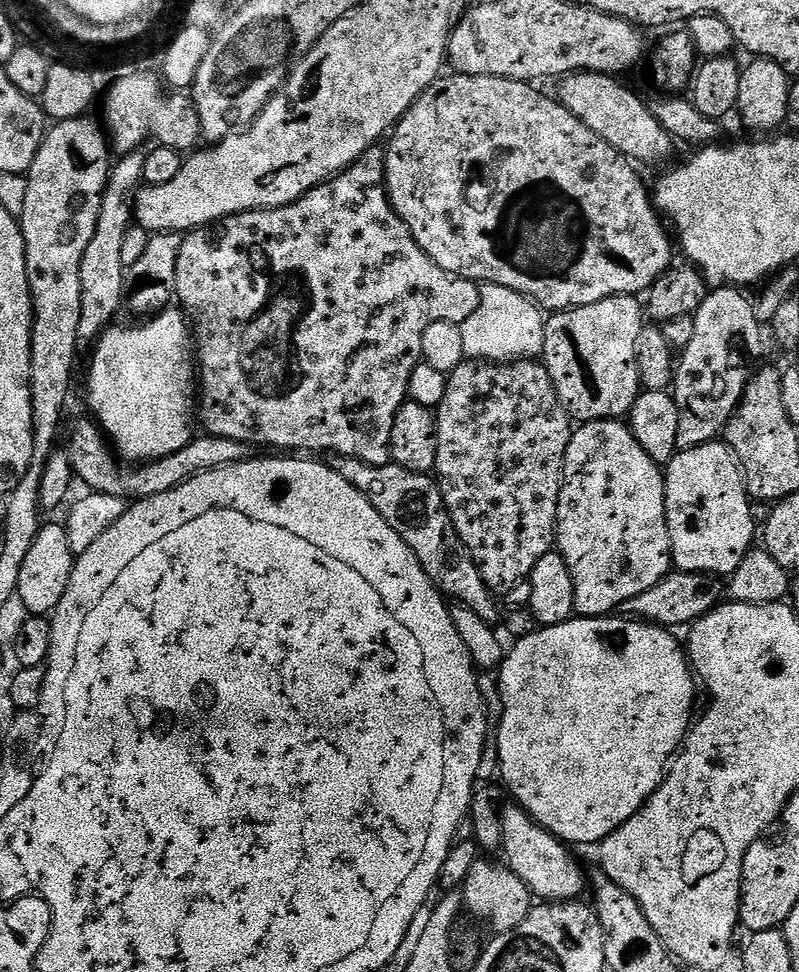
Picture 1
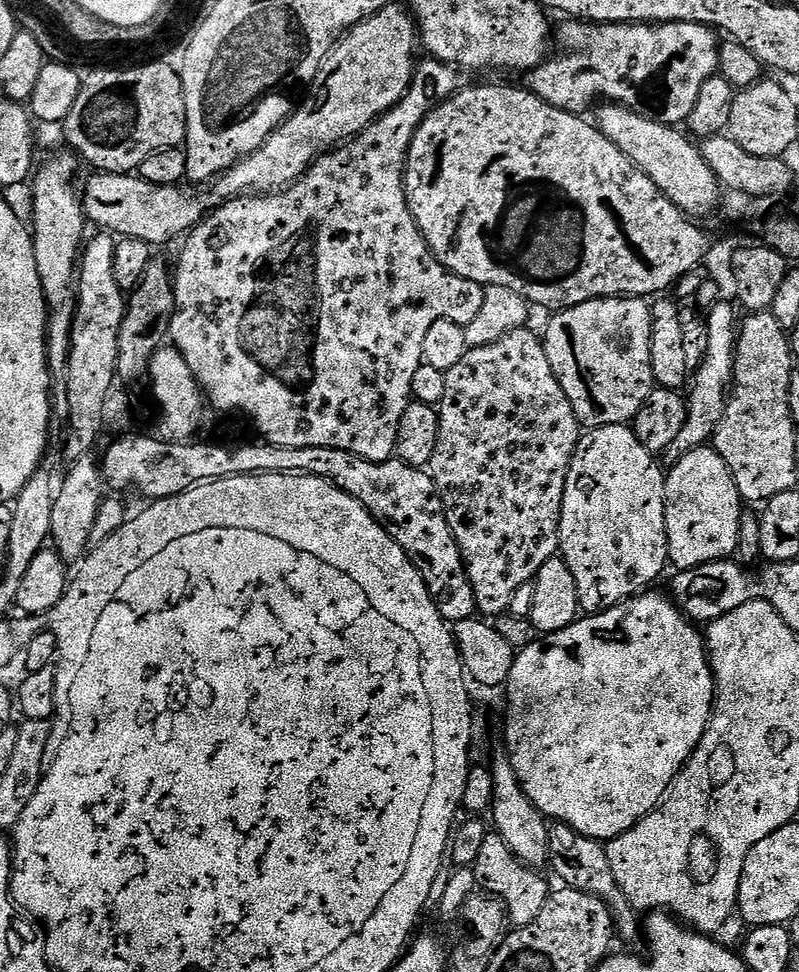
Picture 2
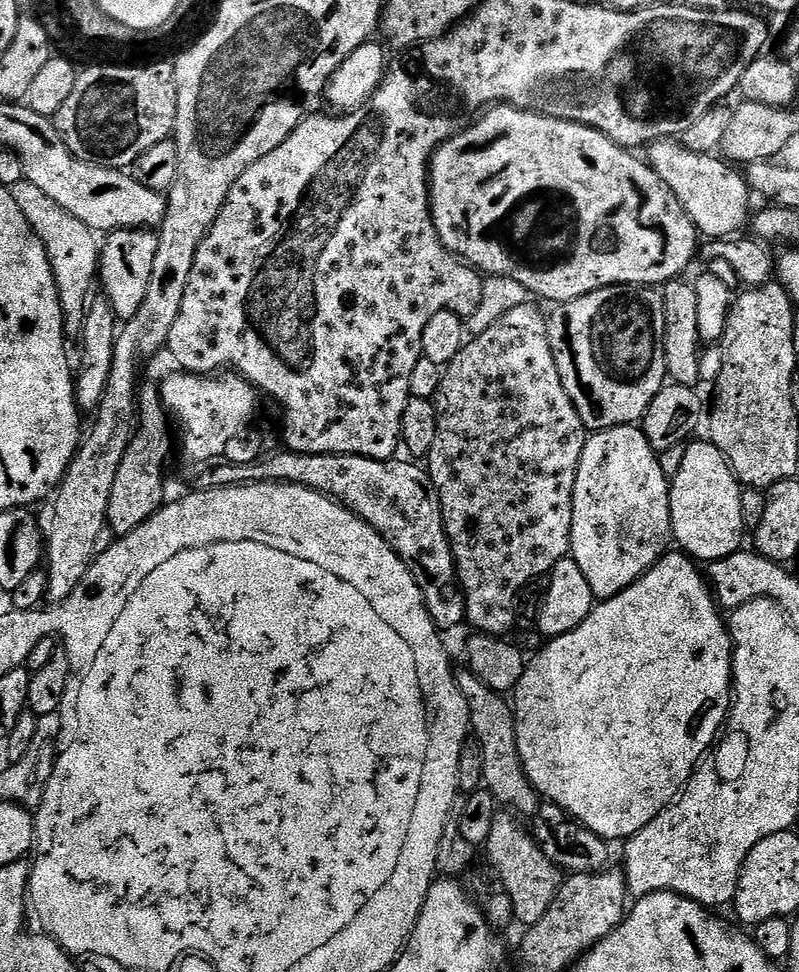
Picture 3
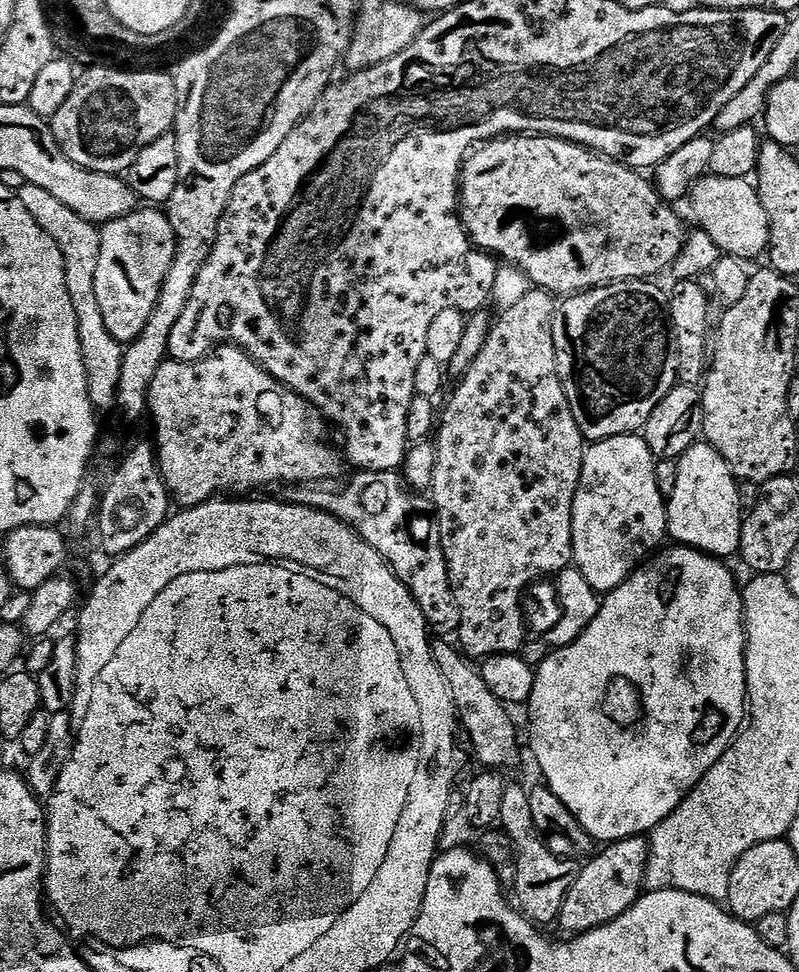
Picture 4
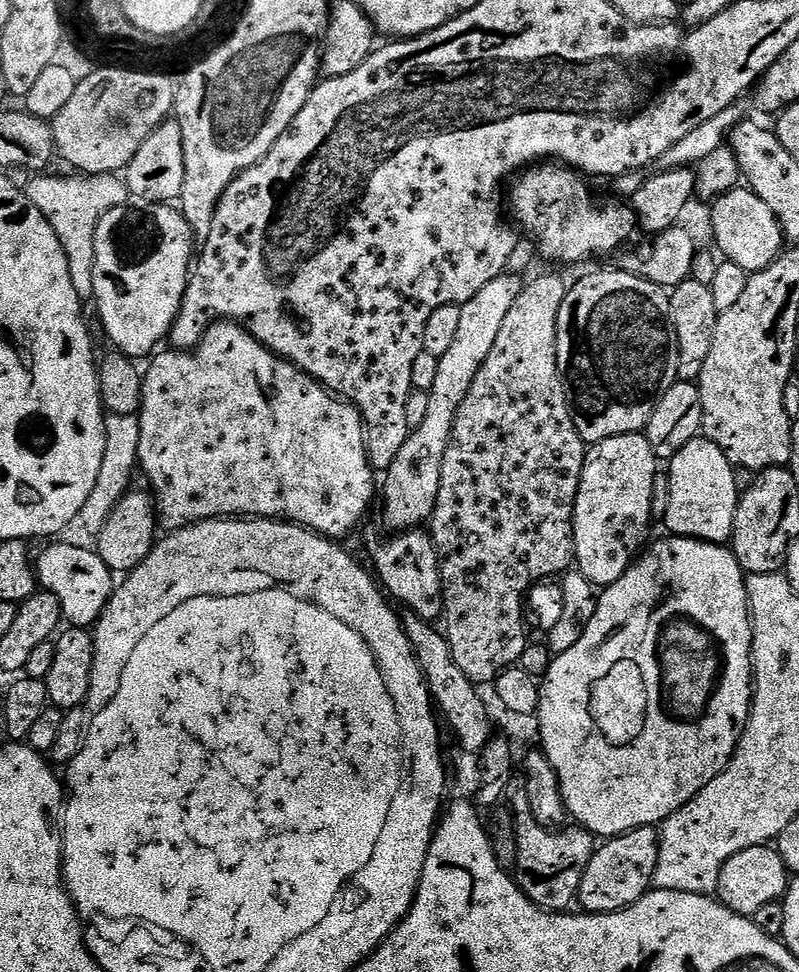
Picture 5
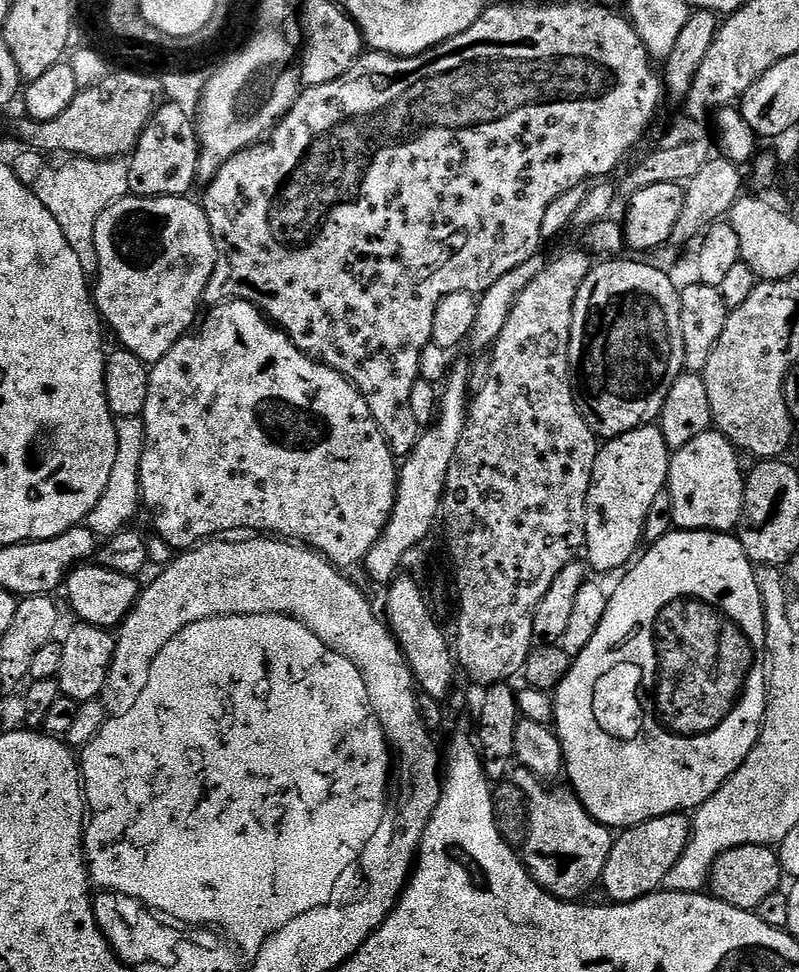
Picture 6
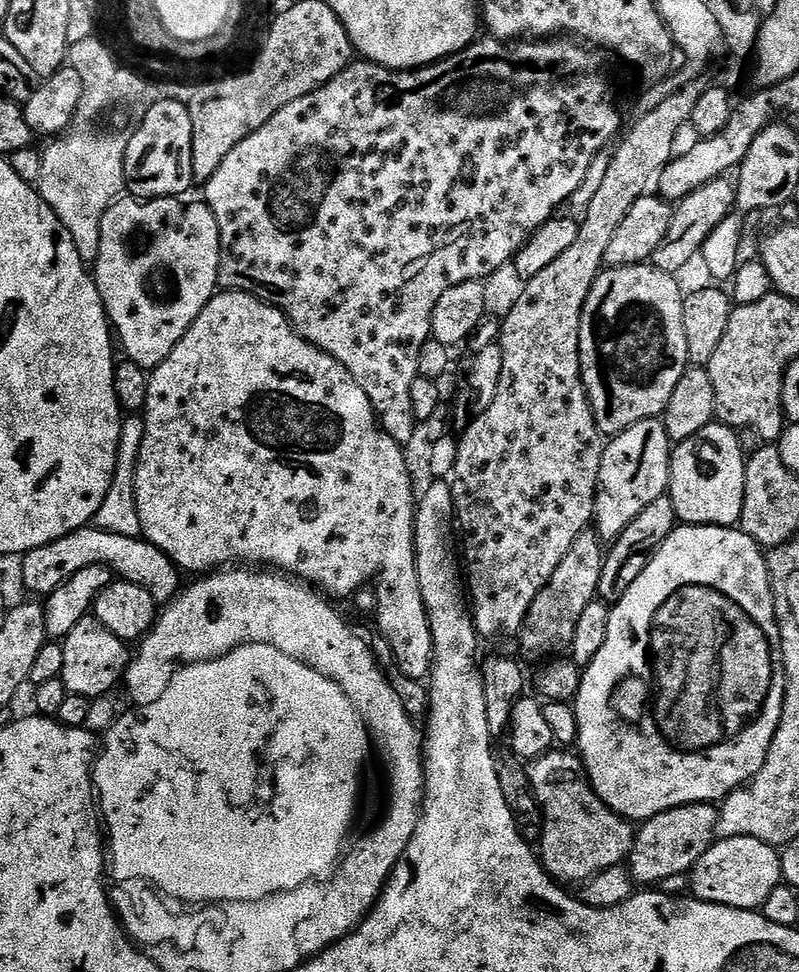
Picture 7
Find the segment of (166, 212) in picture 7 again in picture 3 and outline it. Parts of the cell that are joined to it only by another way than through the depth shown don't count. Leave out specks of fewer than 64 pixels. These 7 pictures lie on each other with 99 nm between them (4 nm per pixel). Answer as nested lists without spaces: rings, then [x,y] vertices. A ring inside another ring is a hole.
[[[123,228],[111,233],[103,241],[100,252],[99,283],[103,295],[108,297],[117,321],[125,322],[138,314],[146,298],[147,286],[153,273],[154,256],[158,251],[159,238],[155,231],[146,228]]]

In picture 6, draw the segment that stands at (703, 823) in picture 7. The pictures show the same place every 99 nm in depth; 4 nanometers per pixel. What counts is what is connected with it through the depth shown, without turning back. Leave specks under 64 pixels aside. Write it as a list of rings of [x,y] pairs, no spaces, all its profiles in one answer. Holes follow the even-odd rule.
[[[687,815],[659,816],[621,831],[612,845],[612,853],[604,867],[602,888],[608,891],[607,899],[618,904],[629,904],[657,891],[666,874],[684,855],[690,839],[690,820]]]

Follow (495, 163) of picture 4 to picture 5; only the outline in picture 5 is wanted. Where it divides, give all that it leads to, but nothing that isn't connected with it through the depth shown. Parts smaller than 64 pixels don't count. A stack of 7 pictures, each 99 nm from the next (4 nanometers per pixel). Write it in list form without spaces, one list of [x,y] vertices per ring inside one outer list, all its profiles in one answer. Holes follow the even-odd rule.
[[[536,166],[524,175],[512,188],[511,219],[536,239],[546,259],[556,264],[580,264],[591,256],[611,257],[638,232],[635,211],[620,204],[599,208],[588,189],[589,181],[581,173],[564,166]]]

